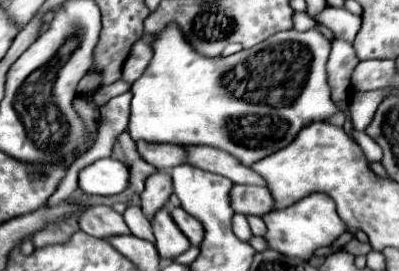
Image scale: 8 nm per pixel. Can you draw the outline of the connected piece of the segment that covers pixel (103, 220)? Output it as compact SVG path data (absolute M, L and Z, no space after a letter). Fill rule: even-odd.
M106 205L88 207L86 213L80 217L80 229L86 231L88 235L100 237L100 239L106 239L110 235L128 235L130 233L124 217Z

